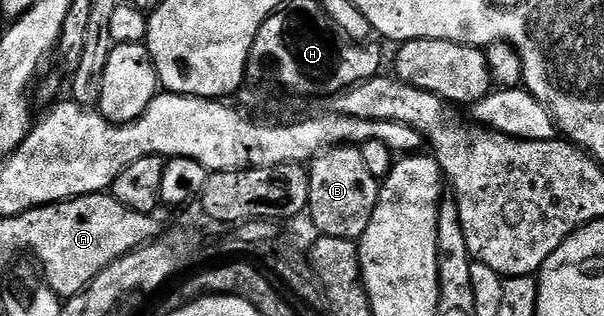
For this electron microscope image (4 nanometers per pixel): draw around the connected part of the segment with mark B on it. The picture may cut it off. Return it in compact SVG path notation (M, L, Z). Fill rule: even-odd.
M344 146L339 150L330 150L321 158L313 161L314 169L308 172L309 185L309 209L308 216L314 219L317 230L323 236L332 238L344 238L345 240L361 241L370 224L374 220L374 211L378 208L380 199L380 181L368 170L368 165L364 163L362 149L358 146Z

